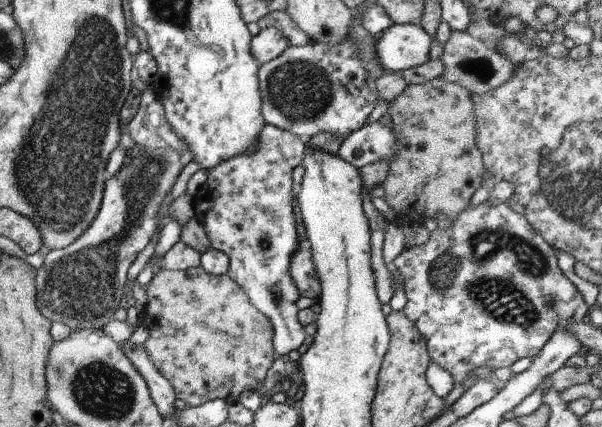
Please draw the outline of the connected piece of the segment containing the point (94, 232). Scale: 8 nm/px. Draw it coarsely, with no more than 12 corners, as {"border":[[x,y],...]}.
{"border":[[151,88],[90,226],[35,270],[72,333],[112,320],[188,147]]}

